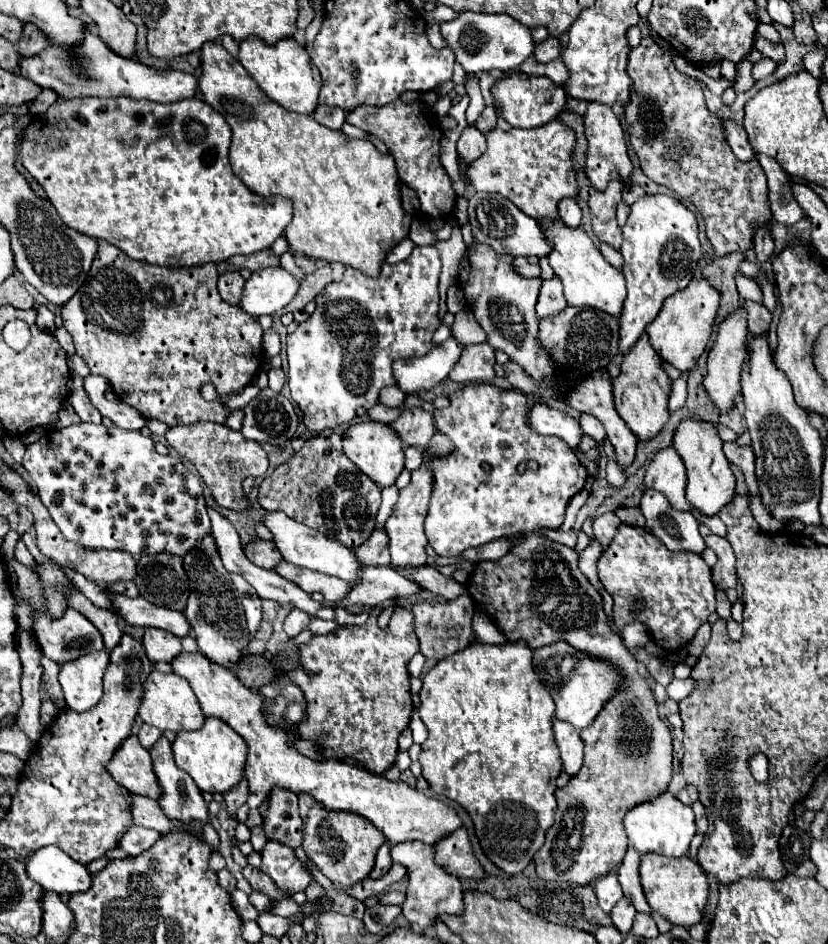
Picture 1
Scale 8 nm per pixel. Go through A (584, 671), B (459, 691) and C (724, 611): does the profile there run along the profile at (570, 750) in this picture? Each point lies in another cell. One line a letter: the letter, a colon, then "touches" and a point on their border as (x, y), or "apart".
A: touches (567, 723)
B: touches (555, 745)
C: apart

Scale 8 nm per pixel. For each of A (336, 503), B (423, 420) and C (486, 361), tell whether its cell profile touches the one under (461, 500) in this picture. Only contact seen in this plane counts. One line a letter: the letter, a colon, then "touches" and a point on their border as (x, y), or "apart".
A: apart
B: touches (434, 422)
C: touches (477, 381)

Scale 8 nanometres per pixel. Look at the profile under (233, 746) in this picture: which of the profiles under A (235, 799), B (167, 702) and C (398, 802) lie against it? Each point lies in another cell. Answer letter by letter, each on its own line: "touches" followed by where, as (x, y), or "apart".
A: touches (234, 785)
B: touches (193, 730)
C: touches (237, 733)

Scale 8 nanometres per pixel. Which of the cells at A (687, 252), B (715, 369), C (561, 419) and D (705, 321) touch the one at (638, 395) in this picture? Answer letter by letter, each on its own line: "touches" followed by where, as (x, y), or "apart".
A: touches (634, 344)
B: apart
C: apart
D: touches (654, 348)

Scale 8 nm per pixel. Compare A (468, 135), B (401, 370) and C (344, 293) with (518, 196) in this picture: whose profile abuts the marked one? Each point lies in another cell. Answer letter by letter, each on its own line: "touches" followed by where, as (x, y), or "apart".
A: touches (484, 151)
B: apart
C: apart

